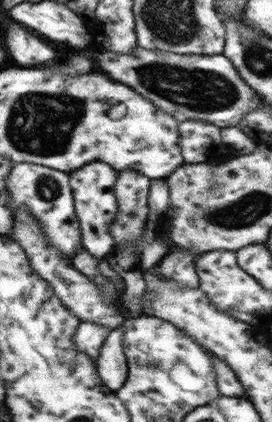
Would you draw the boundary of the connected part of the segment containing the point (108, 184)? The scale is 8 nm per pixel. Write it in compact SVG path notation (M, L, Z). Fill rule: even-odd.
M95 160L69 174L69 186L73 192L75 213L82 233L82 248L98 258L105 258L115 247L110 227L118 212L114 183L118 171L101 160Z

